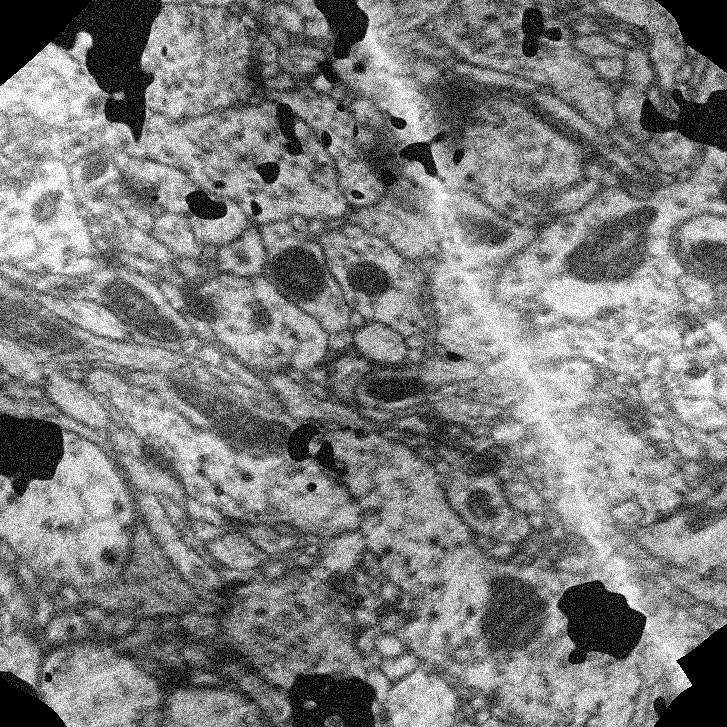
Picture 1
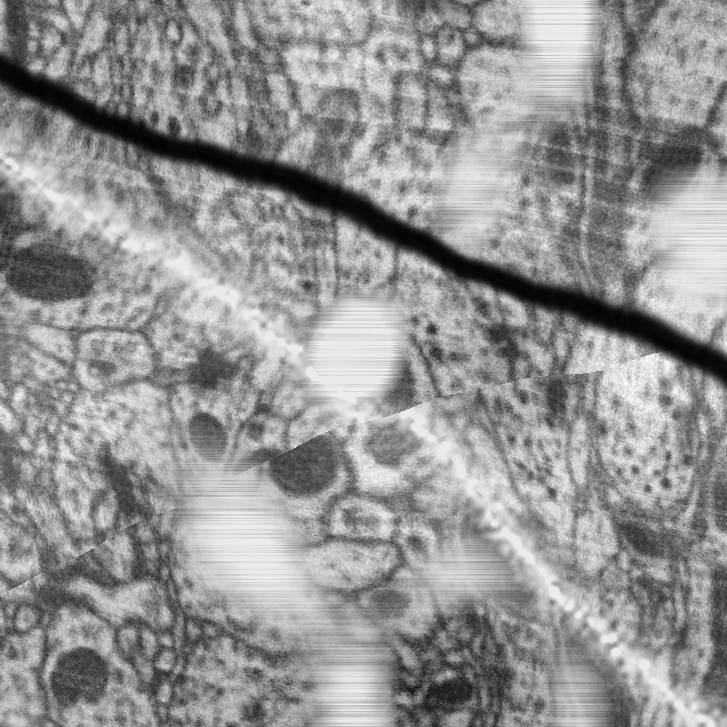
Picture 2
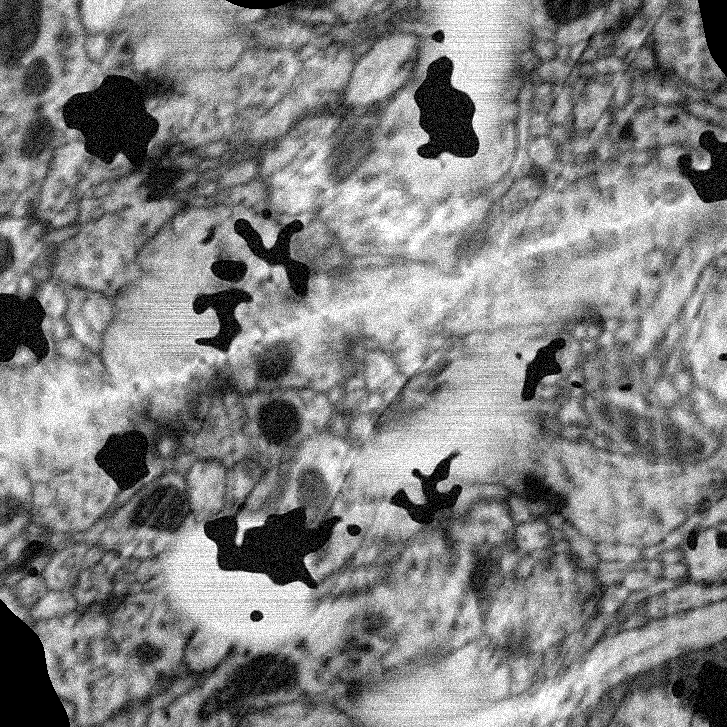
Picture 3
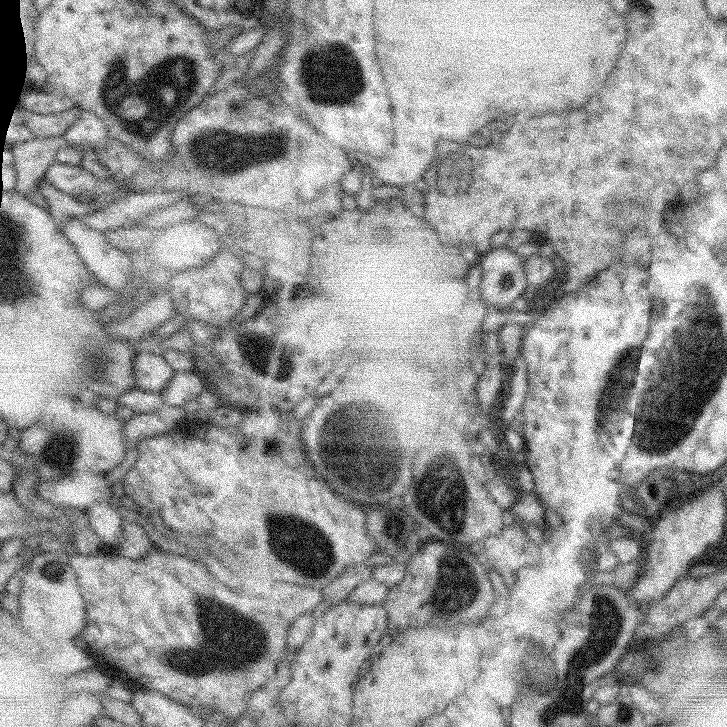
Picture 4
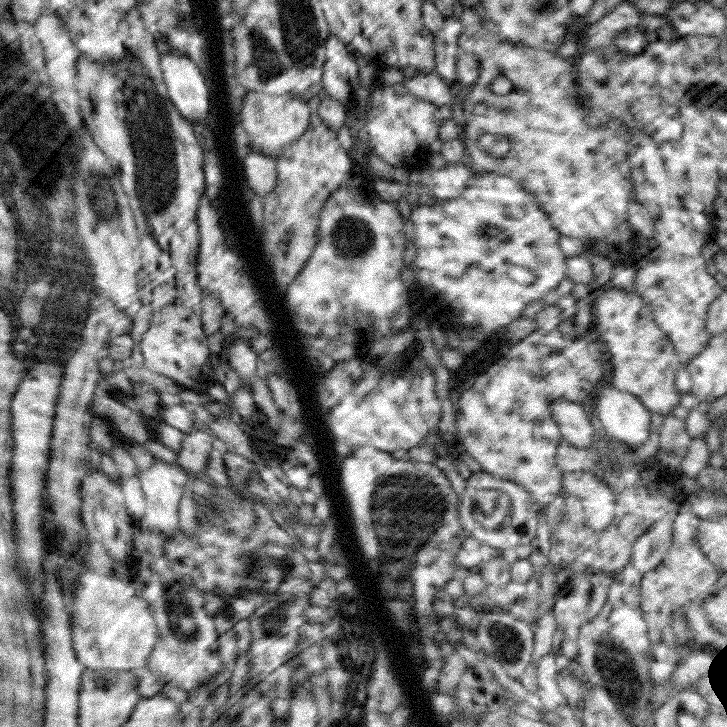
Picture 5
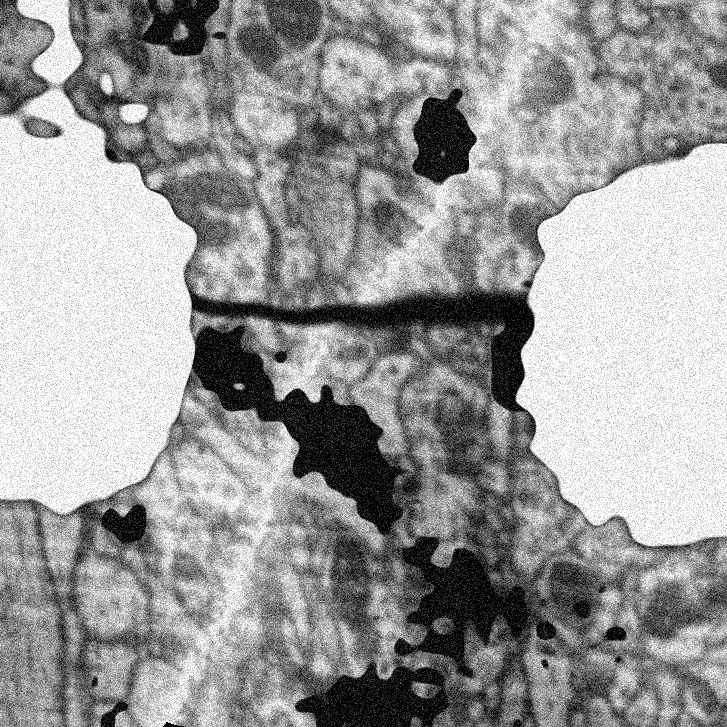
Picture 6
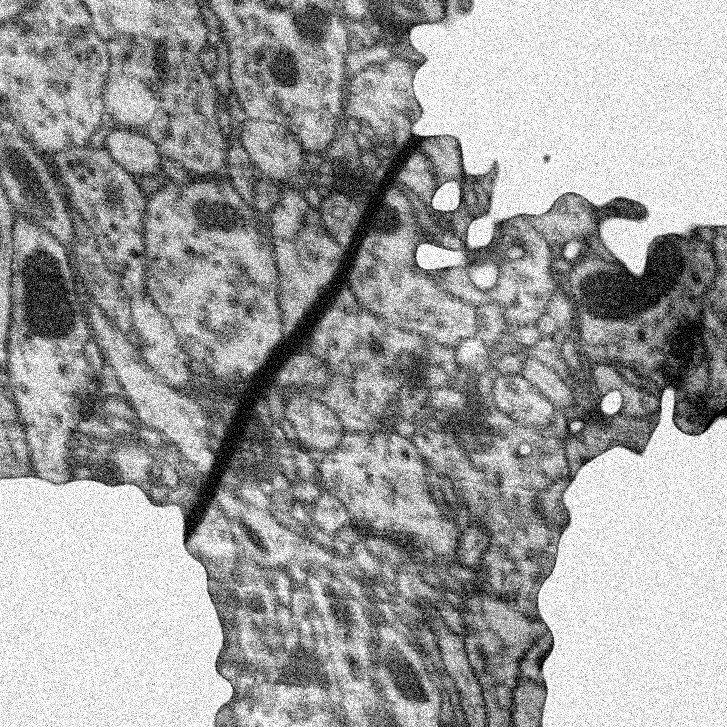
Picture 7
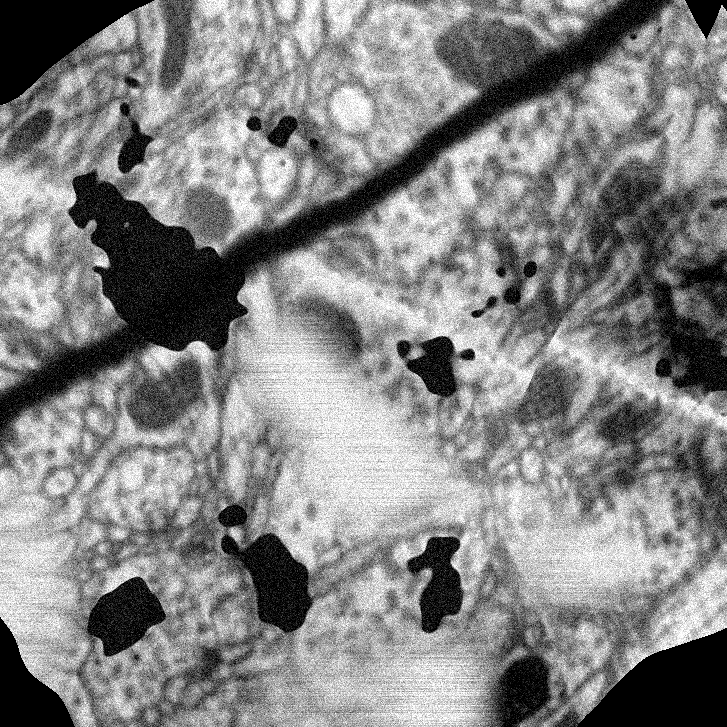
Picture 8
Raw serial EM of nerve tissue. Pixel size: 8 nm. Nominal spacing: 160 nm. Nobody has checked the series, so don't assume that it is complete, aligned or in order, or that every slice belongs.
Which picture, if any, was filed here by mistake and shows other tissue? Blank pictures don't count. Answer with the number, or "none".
4

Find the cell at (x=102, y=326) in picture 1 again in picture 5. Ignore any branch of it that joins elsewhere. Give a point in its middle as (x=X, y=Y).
(x=190, y=93)

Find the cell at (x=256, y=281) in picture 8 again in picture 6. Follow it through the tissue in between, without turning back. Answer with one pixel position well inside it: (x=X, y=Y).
(x=525, y=255)

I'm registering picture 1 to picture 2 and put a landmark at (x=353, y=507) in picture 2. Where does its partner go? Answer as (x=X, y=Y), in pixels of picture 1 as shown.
(x=248, y=275)

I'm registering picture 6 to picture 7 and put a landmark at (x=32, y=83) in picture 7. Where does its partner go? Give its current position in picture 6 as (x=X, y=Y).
(x=11, y=53)

